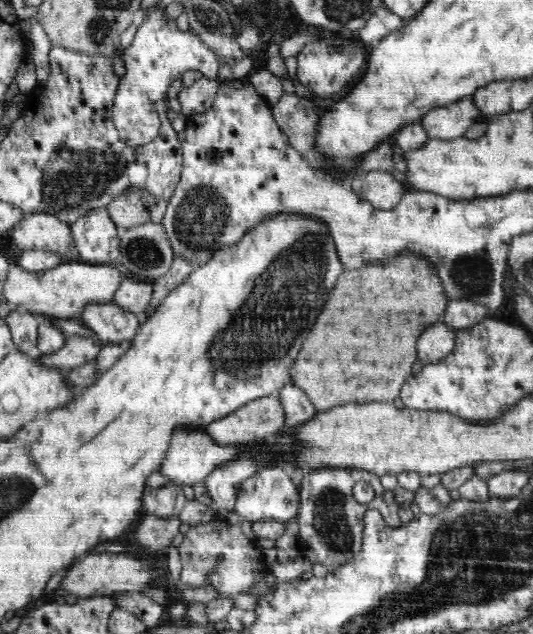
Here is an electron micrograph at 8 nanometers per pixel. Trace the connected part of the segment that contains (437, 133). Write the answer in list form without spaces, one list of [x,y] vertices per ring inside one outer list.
[[[469,95],[447,107],[429,111],[419,123],[429,138],[449,141],[464,136],[473,123],[484,118]]]

